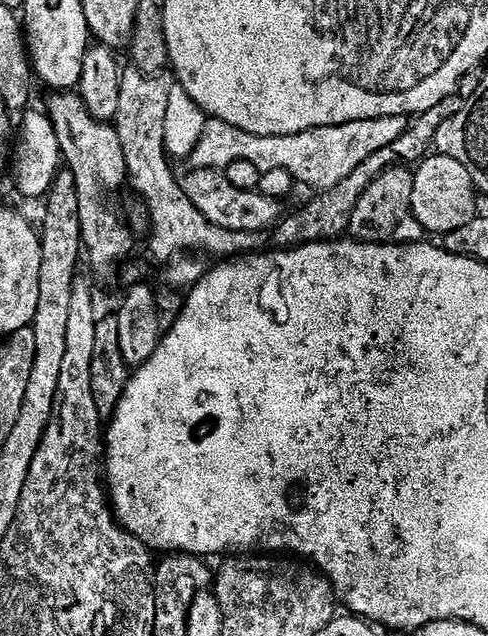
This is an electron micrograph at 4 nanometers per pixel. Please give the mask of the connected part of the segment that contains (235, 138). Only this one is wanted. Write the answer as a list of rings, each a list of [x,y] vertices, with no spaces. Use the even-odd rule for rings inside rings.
[[[394,115],[349,121],[345,125],[332,127],[314,127],[305,133],[285,137],[261,137],[245,133],[220,119],[208,118],[201,133],[201,141],[197,141],[197,149],[192,153],[190,162],[226,165],[233,161],[249,161],[257,165],[260,173],[283,169],[300,184],[303,182],[307,187],[324,189],[344,181],[345,177],[353,173],[357,165],[361,165],[367,157],[373,156],[373,153],[386,147],[391,148],[393,143],[405,133],[408,124],[404,116]]]

